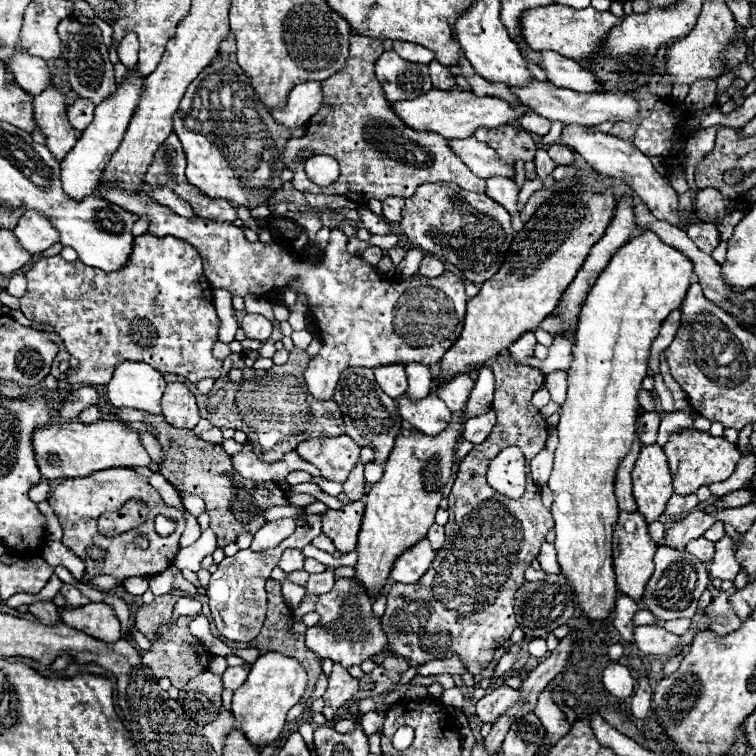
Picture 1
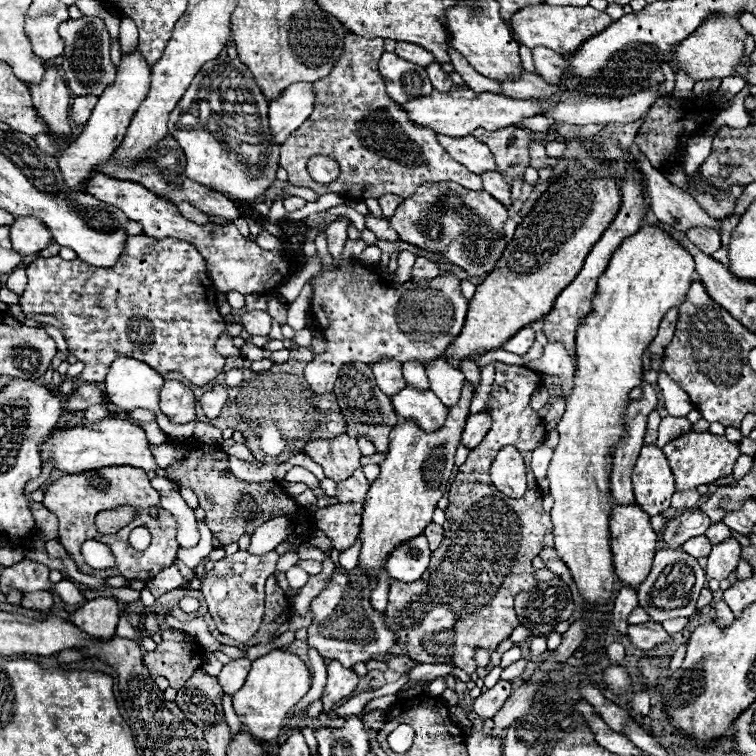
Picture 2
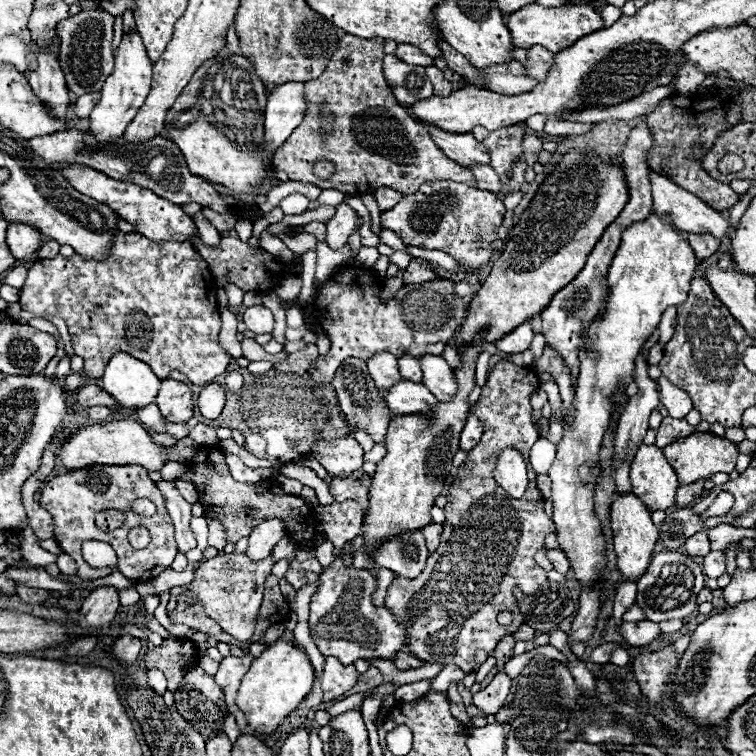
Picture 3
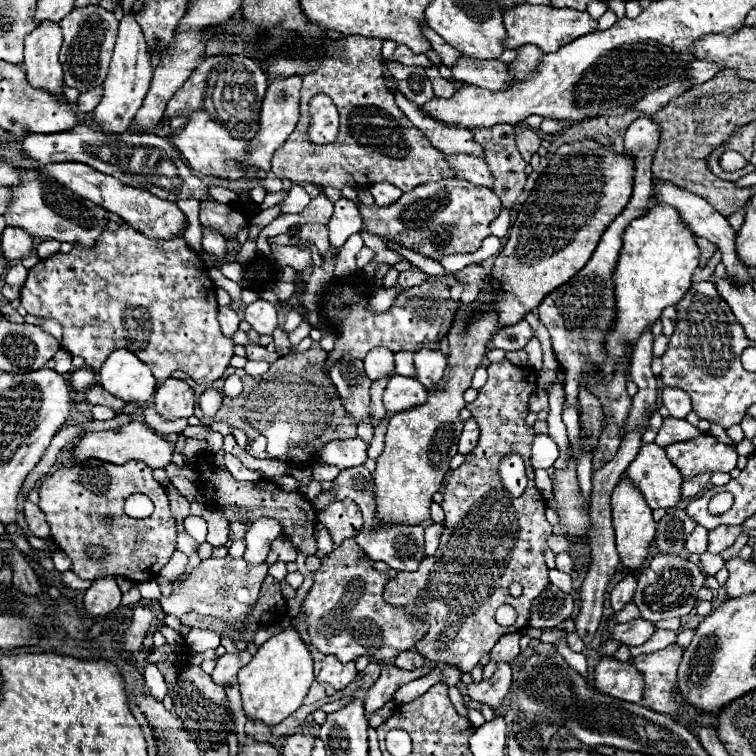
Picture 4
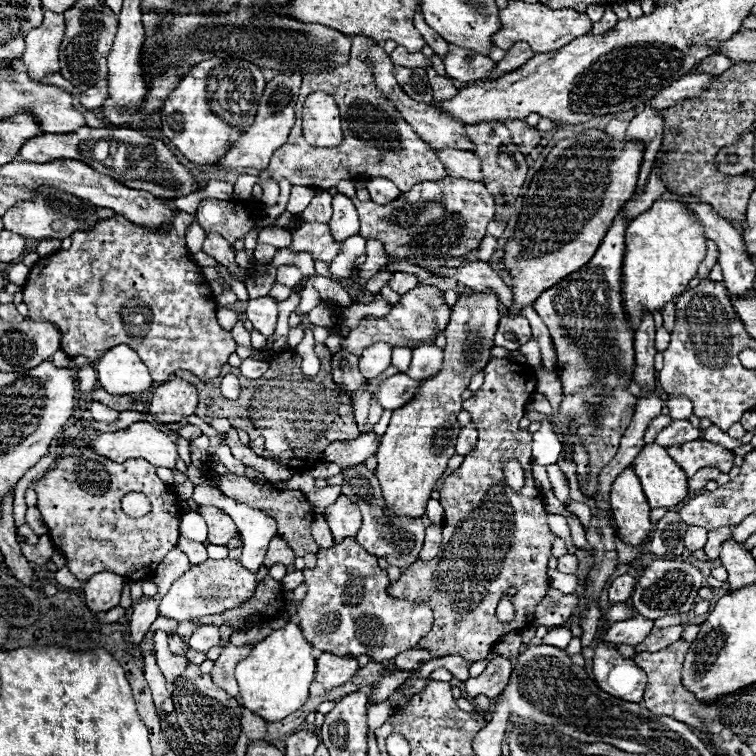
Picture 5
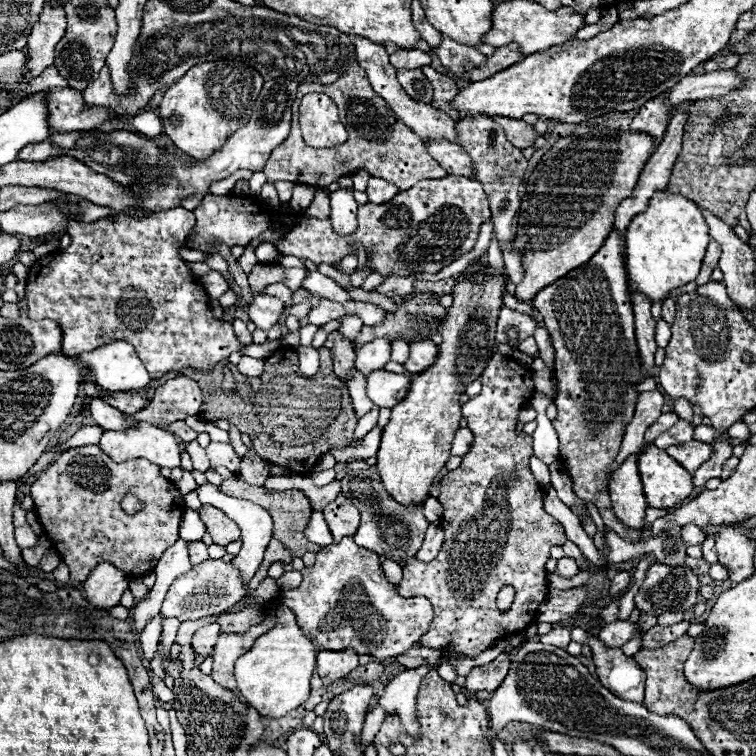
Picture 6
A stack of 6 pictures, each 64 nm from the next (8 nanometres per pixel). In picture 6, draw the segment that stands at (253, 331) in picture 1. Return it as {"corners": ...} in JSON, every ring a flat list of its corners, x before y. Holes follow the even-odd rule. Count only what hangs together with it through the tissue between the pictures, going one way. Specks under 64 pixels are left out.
{"corners":[[260,294,248,306,248,316,256,324,256,328,270,332,270,328,278,322,278,316,282,314,282,308,284,308,282,300,274,298,274,296]]}

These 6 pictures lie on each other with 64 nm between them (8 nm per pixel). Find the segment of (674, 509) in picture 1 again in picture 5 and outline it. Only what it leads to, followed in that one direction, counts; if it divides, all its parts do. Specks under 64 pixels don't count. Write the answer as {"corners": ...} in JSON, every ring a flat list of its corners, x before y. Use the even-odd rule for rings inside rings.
{"corners":[[702,468,698,470,692,478,688,478,688,492,696,492,696,490,702,490,706,486,706,482,714,480,720,476,720,470,716,468]]}

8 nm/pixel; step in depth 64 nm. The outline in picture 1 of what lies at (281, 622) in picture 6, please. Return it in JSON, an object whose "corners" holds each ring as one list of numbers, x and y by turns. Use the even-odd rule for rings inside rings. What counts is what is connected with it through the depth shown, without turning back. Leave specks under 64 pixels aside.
{"corners":[[270,652,260,656,246,678,246,682,234,690,232,700,232,714,236,718,236,728,242,730,242,734,248,738,252,746,266,746,274,742,284,724,288,710,300,702,302,694,306,690,306,672,294,658,286,658,278,652]]}

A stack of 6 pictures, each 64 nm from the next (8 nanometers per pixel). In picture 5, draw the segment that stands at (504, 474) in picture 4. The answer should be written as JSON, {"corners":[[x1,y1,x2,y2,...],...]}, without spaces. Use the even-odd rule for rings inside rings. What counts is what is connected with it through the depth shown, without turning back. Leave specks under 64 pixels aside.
{"corners":[[510,460,506,462,504,466,504,478,506,478,506,484,512,488,512,490,520,490,524,486,524,470,518,462]]}

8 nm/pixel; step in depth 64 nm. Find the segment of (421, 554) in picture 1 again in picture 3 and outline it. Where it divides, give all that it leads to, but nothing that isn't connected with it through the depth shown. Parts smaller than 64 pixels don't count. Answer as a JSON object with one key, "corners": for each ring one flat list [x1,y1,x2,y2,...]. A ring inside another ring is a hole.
{"corners":[[416,530,384,542,378,548,378,554,374,554,374,562,392,570,400,578,416,578,424,570,428,556,430,552,426,548,424,534,422,530]]}

